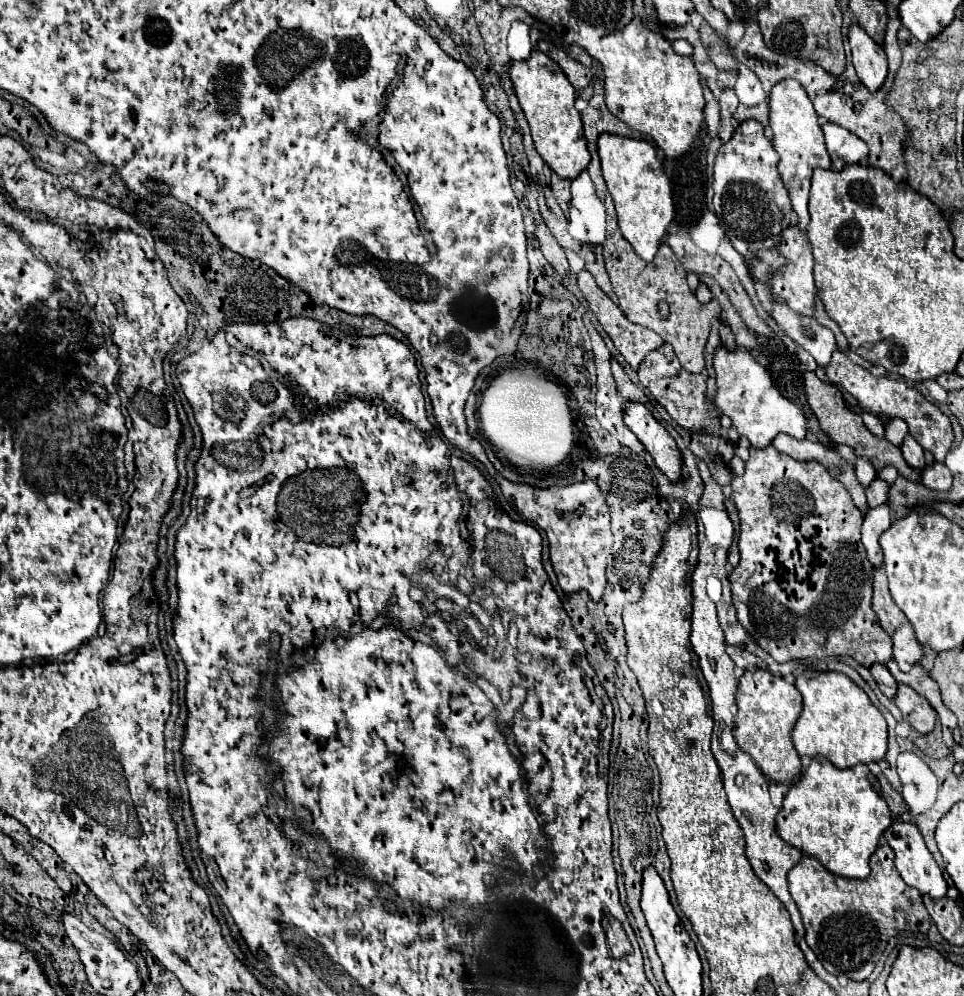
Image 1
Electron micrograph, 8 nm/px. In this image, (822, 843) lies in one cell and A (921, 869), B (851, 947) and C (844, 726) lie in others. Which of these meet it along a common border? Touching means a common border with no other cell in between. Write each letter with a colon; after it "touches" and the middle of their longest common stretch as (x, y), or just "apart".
A: touches (886, 829)
B: touches (832, 872)
C: touches (835, 765)

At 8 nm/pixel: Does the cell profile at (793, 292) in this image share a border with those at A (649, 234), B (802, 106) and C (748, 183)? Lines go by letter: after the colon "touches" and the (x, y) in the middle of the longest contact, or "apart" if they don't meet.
A: apart
B: touches (799, 227)
C: touches (782, 232)

